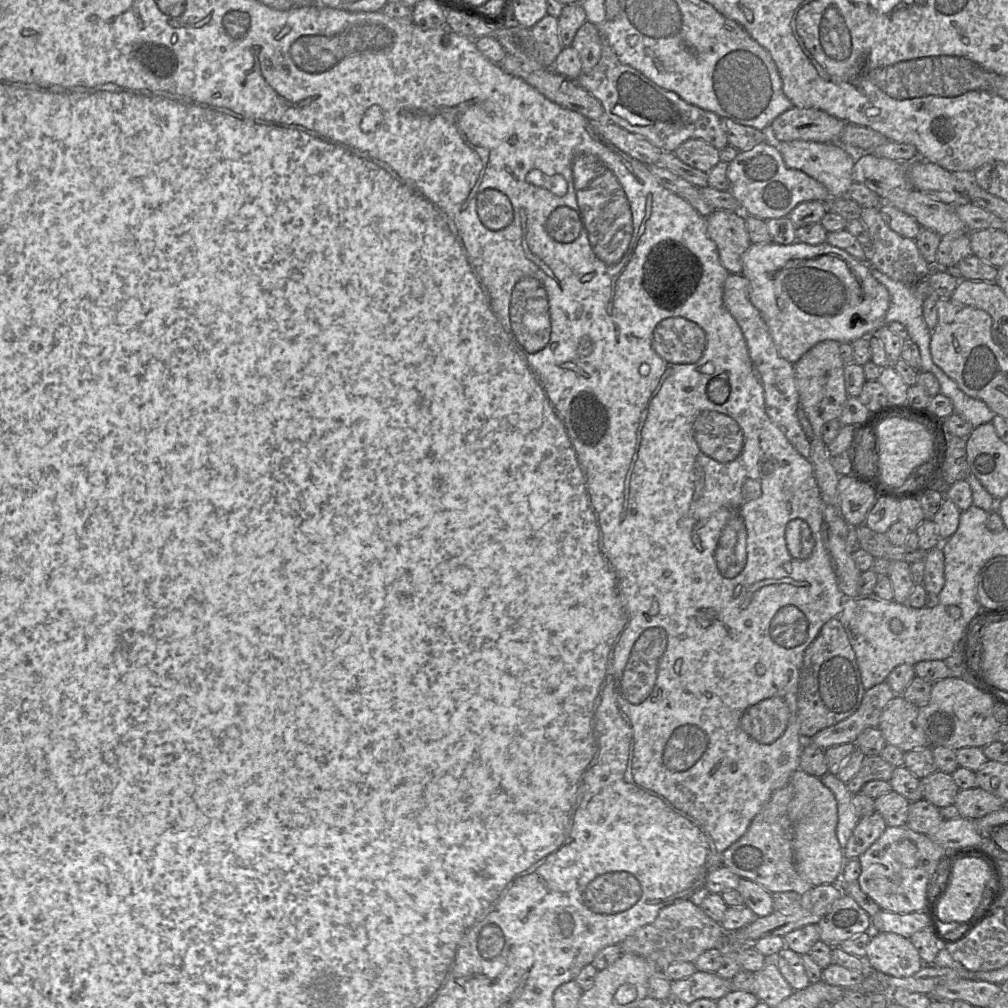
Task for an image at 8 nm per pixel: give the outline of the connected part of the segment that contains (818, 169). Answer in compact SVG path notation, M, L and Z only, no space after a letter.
M803 140L780 142L777 149L780 151L787 167L801 170L820 182L826 187L831 198L847 196L848 189L853 182L854 156L855 152L859 152L858 150L846 148L841 143L821 143Z

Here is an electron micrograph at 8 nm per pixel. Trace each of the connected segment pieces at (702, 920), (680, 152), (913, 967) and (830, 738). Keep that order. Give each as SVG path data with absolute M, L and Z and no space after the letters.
M678 899L664 907L656 919L627 936L620 944L622 953L634 954L650 961L655 969L665 969L676 962L692 962L707 950L726 948L726 932L707 916L700 906L688 899Z
M689 139L673 153L685 164L707 174L720 162L719 150L702 139Z
M872 932L865 961L871 970L910 977L925 965L910 939L891 932Z
M886 681L865 690L859 708L852 715L820 730L805 742L810 742L823 750L840 744L854 743L864 730L878 727L884 707L895 696Z

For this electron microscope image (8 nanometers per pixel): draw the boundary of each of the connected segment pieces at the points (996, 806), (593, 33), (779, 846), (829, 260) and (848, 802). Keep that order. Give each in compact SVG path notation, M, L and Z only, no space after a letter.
M976 787L959 790L954 805L962 817L976 820L1005 807L1006 804L1001 798Z
M586 20L577 30L571 46L578 52L582 73L588 73L601 57L601 38L594 24Z
M791 783L775 791L754 817L746 833L722 855L722 865L741 879L759 884L771 894L796 892L802 895L813 887L799 875L794 862L792 824L788 816L788 805L793 796L794 788Z
M799 241L789 245L751 243L743 256L742 275L749 280L749 299L766 323L777 352L791 364L819 342L852 343L862 337L877 335L877 331L887 325L884 324L890 306L887 288L872 276L867 263L826 242L817 245Z
M828 772L820 778L822 783L831 790L836 799L838 812L836 836L840 846L844 850L855 826L861 818L852 804L852 796L854 794L834 774Z

